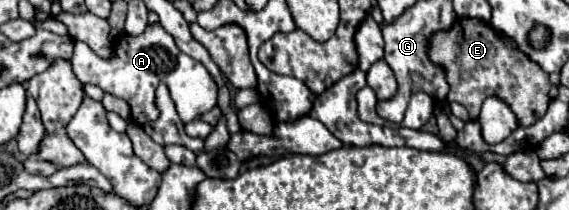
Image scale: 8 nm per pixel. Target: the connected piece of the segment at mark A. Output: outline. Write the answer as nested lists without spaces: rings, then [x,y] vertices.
[[[148,25],[142,37],[126,37],[126,35],[120,37],[120,41],[114,43],[114,51],[110,59],[98,57],[86,43],[76,41],[74,57],[70,61],[76,77],[82,83],[98,85],[106,93],[126,99],[132,107],[134,121],[140,125],[156,121],[160,117],[160,109],[156,107],[156,87],[160,81],[166,81],[170,95],[176,103],[178,115],[184,123],[198,119],[200,115],[204,115],[206,111],[218,105],[218,85],[208,73],[208,69],[196,59],[184,55],[176,47],[174,39],[160,25],[154,27]]]

